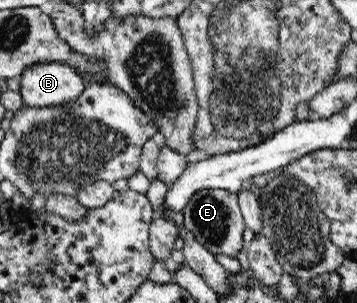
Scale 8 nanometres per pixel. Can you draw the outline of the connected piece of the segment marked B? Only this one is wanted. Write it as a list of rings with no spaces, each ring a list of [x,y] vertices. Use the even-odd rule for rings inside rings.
[[[37,63],[21,72],[18,92],[25,106],[45,107],[74,100],[87,84],[65,63]]]

